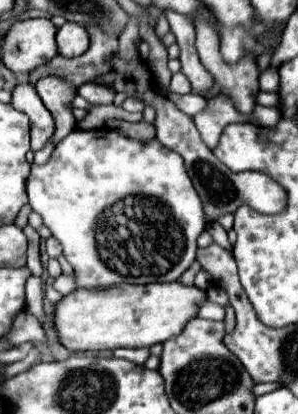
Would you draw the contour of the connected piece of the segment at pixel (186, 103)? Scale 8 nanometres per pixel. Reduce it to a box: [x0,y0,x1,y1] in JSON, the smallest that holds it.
[169,93,207,117]

